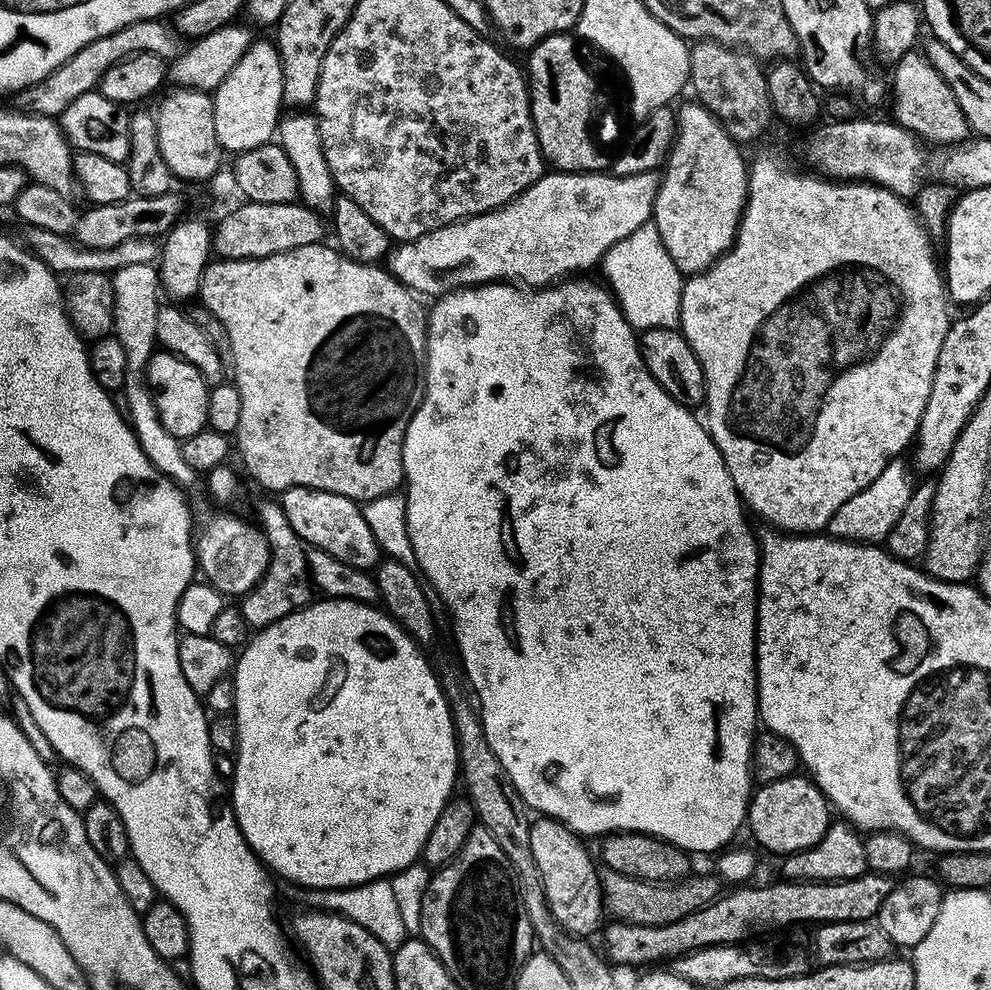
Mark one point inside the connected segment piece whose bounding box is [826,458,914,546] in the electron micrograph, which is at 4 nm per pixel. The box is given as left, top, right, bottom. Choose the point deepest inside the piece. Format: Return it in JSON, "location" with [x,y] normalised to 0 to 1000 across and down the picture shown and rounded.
{"location":[875,523]}

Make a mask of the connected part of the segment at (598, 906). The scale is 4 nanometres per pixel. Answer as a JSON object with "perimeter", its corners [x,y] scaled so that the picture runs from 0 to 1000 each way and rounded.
{"perimeter":[[[541,826],[534,831],[533,837],[535,838],[535,860],[539,863],[539,871],[543,875],[543,883],[547,887],[549,906],[553,912],[555,923],[561,929],[561,934],[575,945],[593,947],[596,946],[596,941],[604,942],[607,930],[610,928],[608,925],[612,925],[609,900],[605,897],[605,881],[602,870],[599,865],[599,870],[597,870],[597,865],[593,862],[592,855],[589,854],[592,852],[562,828]]]}

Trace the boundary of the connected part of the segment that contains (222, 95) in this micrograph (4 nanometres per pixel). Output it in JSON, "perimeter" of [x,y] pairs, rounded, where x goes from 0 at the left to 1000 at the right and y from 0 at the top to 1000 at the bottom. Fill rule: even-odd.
{"perimeter":[[[257,39],[239,67],[215,94],[217,134],[225,153],[241,156],[271,144],[280,134],[286,108],[286,75],[275,41]]]}

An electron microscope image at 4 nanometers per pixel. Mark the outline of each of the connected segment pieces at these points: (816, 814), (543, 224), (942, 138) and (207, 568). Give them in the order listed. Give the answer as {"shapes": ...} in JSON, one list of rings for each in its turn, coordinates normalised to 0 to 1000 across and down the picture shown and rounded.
{"shapes":[[[[814,783],[794,784],[785,790],[767,792],[755,810],[753,836],[775,861],[787,861],[788,866],[821,855],[834,842],[838,831],[838,813],[827,796]]],[[[557,172],[499,214],[473,218],[471,222],[451,226],[421,242],[405,245],[401,249],[404,252],[395,256],[394,274],[417,295],[435,301],[443,301],[462,291],[479,291],[482,287],[497,285],[520,285],[537,291],[556,289],[584,276],[581,275],[584,271],[597,271],[600,267],[602,270],[616,248],[628,244],[632,236],[640,236],[644,228],[655,225],[665,191],[666,178],[661,173],[643,178],[622,178],[609,174]]],[[[924,51],[915,53],[910,60],[903,62],[902,69],[904,74],[900,77],[900,85],[898,81],[898,105],[900,101],[899,116],[903,124],[927,137],[929,142],[953,145],[949,147],[965,147],[978,140],[979,130],[967,99],[963,99],[951,75],[938,67],[931,55]]],[[[218,517],[207,527],[206,534],[203,537],[201,534],[197,542],[196,553],[201,577],[206,577],[205,585],[230,604],[244,604],[254,597],[270,579],[274,567],[274,557],[266,536],[257,528],[249,529],[228,517]]]]}

